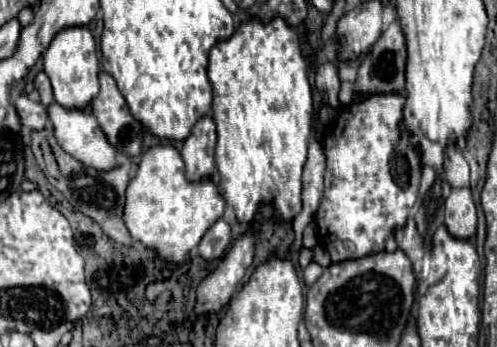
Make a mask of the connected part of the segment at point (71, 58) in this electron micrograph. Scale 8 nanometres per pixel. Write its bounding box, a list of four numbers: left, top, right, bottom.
[43,26,99,108]

